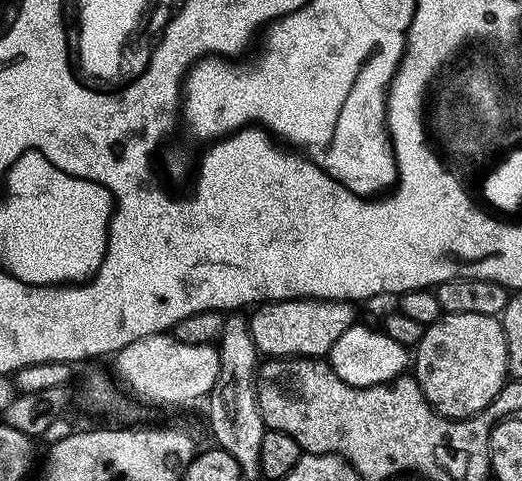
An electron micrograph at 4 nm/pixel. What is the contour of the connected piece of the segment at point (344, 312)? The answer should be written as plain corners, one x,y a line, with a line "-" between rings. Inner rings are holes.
271,300
252,309
248,317
251,338
258,353
265,358
278,356
312,356
314,358
328,357
332,346
339,336
355,324
357,312
352,303
347,300

